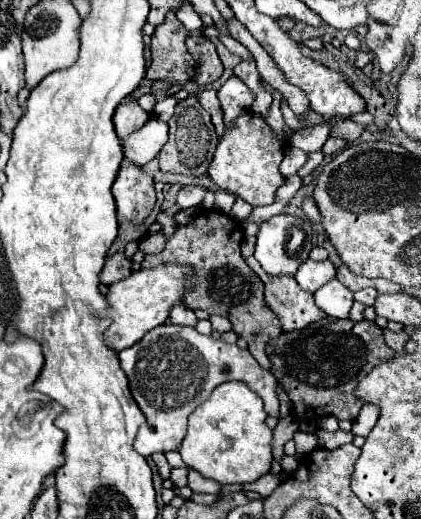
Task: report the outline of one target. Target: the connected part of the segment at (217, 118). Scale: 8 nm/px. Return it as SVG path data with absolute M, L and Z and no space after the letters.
M198 92L198 102L204 110L210 112L210 118L212 118L212 124L216 126L216 132L218 136L222 136L226 132L226 126L224 124L224 113L221 108L220 102L218 102L218 96L216 94L204 94L204 92Z

